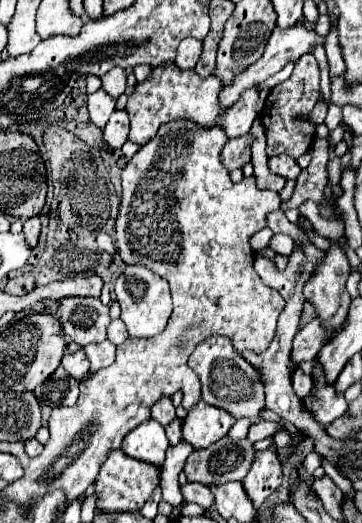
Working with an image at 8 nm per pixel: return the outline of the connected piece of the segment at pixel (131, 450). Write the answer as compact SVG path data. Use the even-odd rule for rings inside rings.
M155 419L141 423L133 431L129 431L121 443L121 451L133 459L147 461L155 467L161 467L167 451L167 435L165 427L161 427Z

